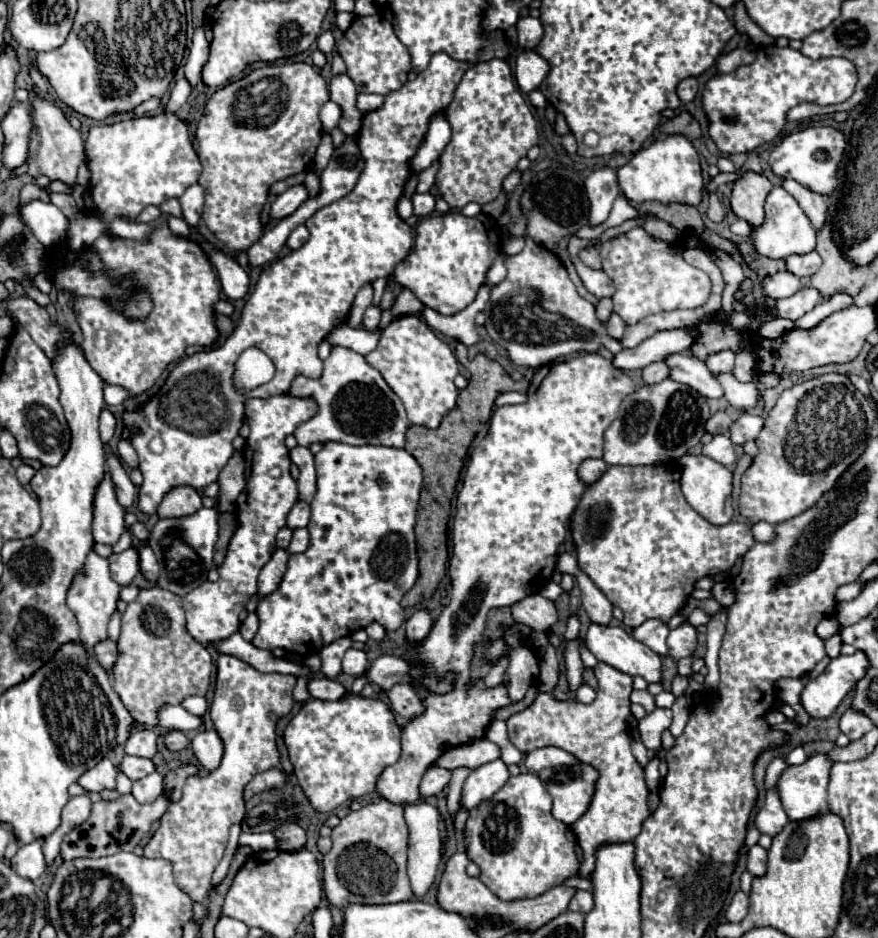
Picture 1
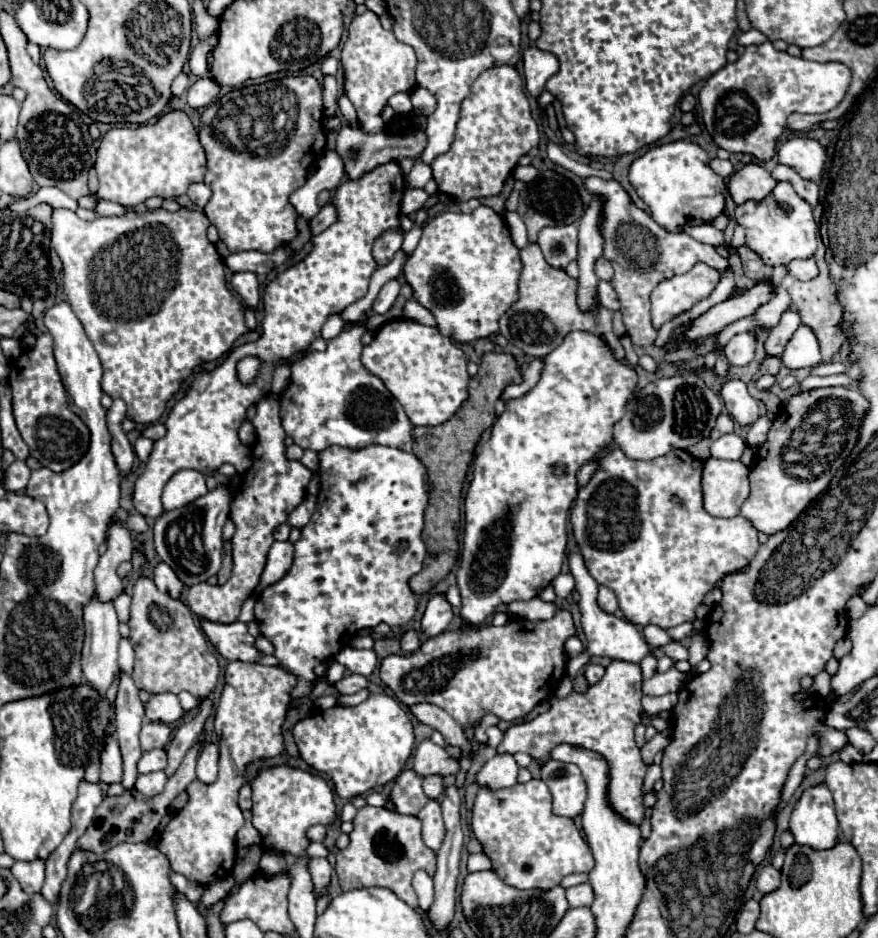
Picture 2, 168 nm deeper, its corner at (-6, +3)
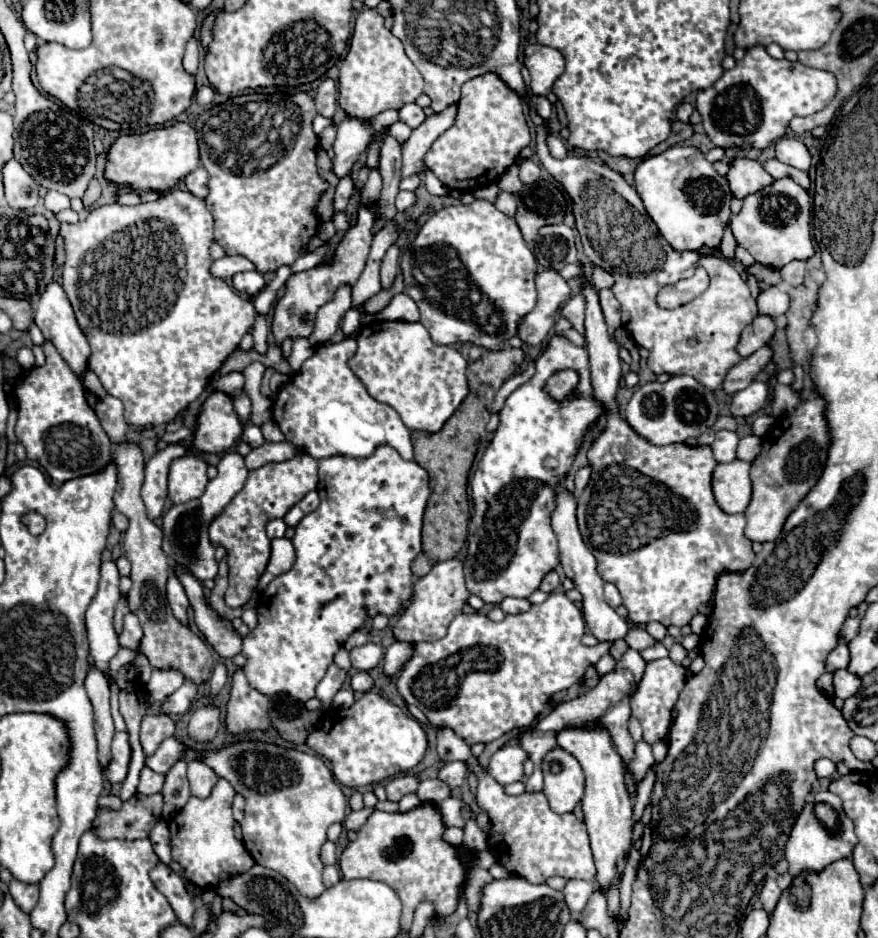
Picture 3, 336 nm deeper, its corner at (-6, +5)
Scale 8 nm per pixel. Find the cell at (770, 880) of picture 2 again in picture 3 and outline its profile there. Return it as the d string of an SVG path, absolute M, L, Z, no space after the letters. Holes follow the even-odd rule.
M767 878L767 880L765 880L765 884L761 886L761 892L759 892L759 898L761 898L763 908L767 910L767 914L775 908L775 904L777 904L779 896L781 896L781 888L777 886L777 882L775 882L773 878Z

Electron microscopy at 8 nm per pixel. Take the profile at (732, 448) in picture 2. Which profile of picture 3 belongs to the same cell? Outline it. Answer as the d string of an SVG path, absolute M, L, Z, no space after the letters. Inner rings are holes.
M719 432L715 436L715 442L711 444L711 450L713 450L713 456L717 462L731 462L735 460L735 450L737 450L737 444L739 444L739 436L737 432Z

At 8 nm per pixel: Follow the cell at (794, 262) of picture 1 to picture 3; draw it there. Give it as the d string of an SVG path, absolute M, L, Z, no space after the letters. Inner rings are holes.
M793 260L781 268L781 278L789 284L801 284L805 280L805 274L807 274L805 262L801 262L801 260Z

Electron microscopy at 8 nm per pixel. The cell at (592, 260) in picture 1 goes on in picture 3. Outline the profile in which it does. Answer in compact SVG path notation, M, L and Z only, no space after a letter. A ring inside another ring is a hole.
M595 266L593 268L593 284L595 284L595 288L611 288L613 286L613 276L607 272L607 270L603 270L603 268L599 268L599 266Z

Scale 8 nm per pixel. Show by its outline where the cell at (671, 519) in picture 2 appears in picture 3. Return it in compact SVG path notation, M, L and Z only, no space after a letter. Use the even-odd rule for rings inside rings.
M579 274L579 280L581 280L581 292L583 292L583 298L587 300L585 304L585 338L587 338L587 350L589 350L589 364L591 364L591 384L593 384L593 396L605 406L605 410L609 412L609 420L607 420L607 428L601 432L601 436L593 442L593 446L589 448L587 452L587 458L589 458L589 464L591 464L591 480L587 484L587 488L581 492L579 500L577 500L577 522L579 522L579 532L583 536L583 542L587 544L587 548L593 552L593 556L597 558L597 572L599 576L605 580L605 582L611 582L619 588L621 592L621 598L623 598L623 606L627 608L629 612L629 620L635 622L635 624L647 624L647 622L661 622L663 626L685 626L693 620L693 616L697 614L697 608L701 604L707 604L713 596L713 590L715 590L715 582L717 582L717 576L721 572L743 572L747 570L753 560L755 560L755 552L751 548L751 540L743 534L745 530L745 516L743 514L725 514L715 498L713 498L713 492L711 492L711 474L713 474L713 468L717 466L713 454L711 454L711 448L709 446L687 446L687 444L669 444L669 446L653 446L649 444L647 440L643 440L641 436L637 436L629 426L627 422L619 416L617 412L617 404L615 404L615 392L617 392L617 386L619 386L619 378L621 378L621 358L619 358L619 344L615 342L615 338L611 336L605 320L603 320L603 310L601 310L601 304L599 304L599 294L597 294L597 288L591 284L591 280L583 274Z

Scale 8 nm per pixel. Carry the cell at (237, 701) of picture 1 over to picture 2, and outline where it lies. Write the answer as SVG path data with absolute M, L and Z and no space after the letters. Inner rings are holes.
M231 662L225 670L225 688L215 712L215 732L219 736L219 778L211 786L193 780L187 788L187 804L165 826L157 848L167 856L171 868L199 884L213 884L231 876L237 846L235 834L243 826L237 806L239 788L245 784L245 766L251 760L281 754L281 724L291 702L295 676L277 666Z

